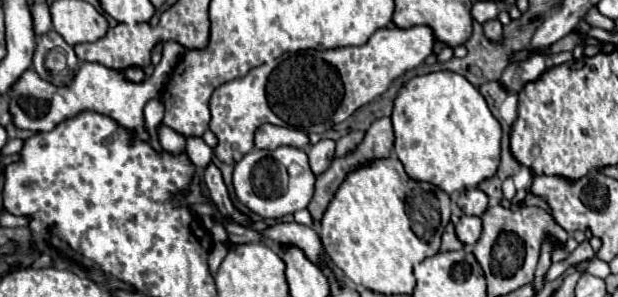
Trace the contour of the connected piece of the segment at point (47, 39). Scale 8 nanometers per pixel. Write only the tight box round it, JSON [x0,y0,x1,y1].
[33,30,79,84]

